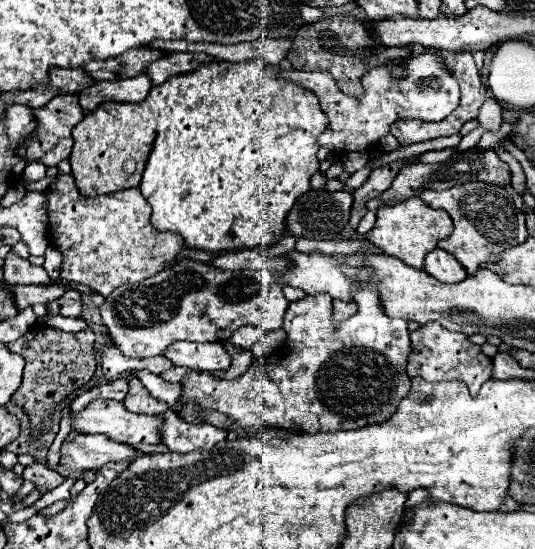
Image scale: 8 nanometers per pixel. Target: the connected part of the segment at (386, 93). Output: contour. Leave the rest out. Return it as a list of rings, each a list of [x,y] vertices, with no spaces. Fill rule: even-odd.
[[[414,52],[414,56],[408,58],[406,68],[408,76],[402,80],[394,80],[386,66],[370,70],[362,78],[364,94],[358,98],[342,94],[334,78],[328,76],[328,72],[302,72],[302,70],[280,70],[280,68],[278,72],[286,80],[292,80],[302,88],[312,90],[318,96],[320,106],[330,120],[328,128],[320,134],[318,144],[334,154],[346,154],[352,150],[366,150],[368,146],[376,144],[382,136],[390,132],[390,124],[396,122],[398,118],[420,118],[426,122],[438,122],[458,108],[460,102],[458,82],[450,76],[450,72],[444,66],[444,60],[440,60],[438,54]]]

